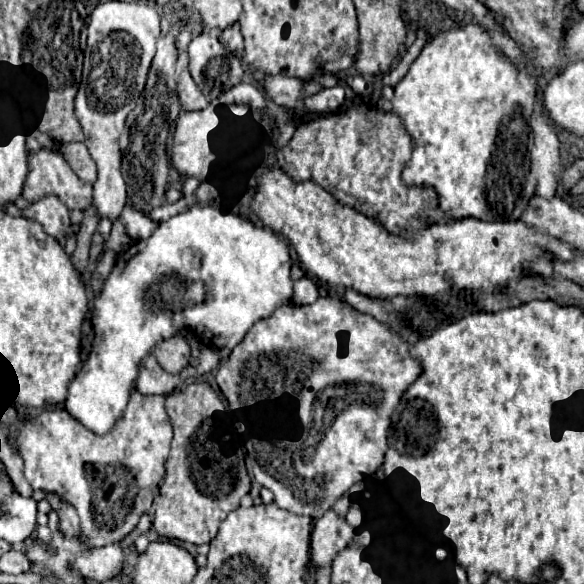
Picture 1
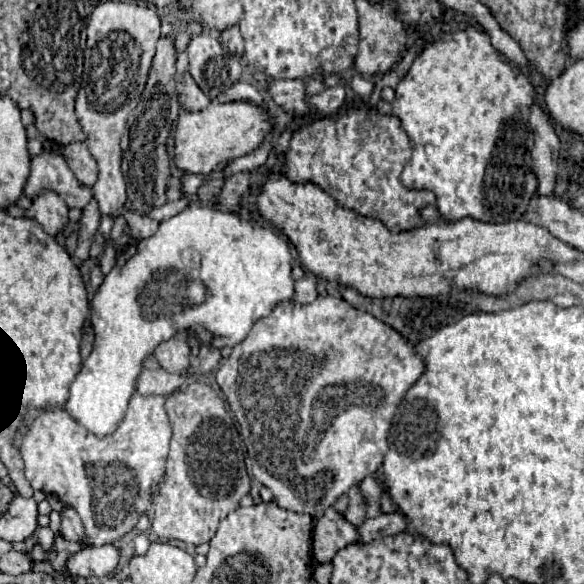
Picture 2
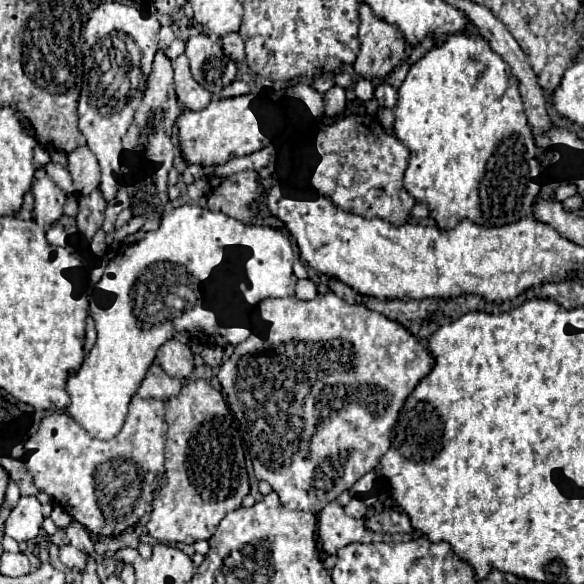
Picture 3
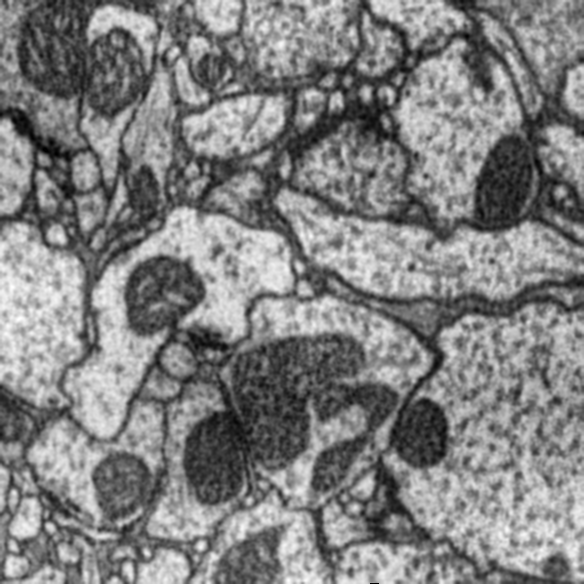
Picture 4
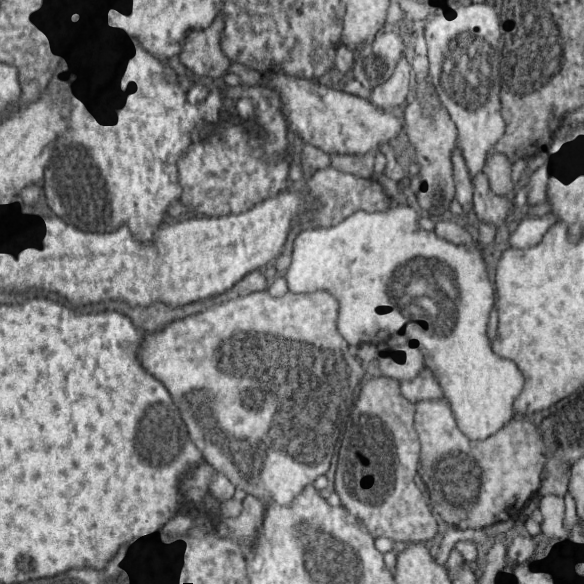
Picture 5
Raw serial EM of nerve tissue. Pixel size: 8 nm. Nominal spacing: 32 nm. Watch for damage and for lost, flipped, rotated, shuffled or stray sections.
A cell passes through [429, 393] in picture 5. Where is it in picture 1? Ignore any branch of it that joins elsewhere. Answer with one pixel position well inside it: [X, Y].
[151, 379]

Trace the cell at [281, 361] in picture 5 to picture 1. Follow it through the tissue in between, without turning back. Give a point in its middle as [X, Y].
[342, 373]

